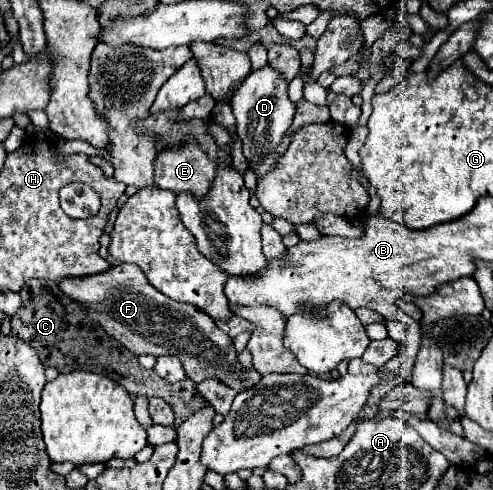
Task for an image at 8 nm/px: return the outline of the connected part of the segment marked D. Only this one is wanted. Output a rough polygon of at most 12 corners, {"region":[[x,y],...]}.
{"region":[[266,65],[230,107],[244,157],[262,179],[294,119],[288,83]]}

